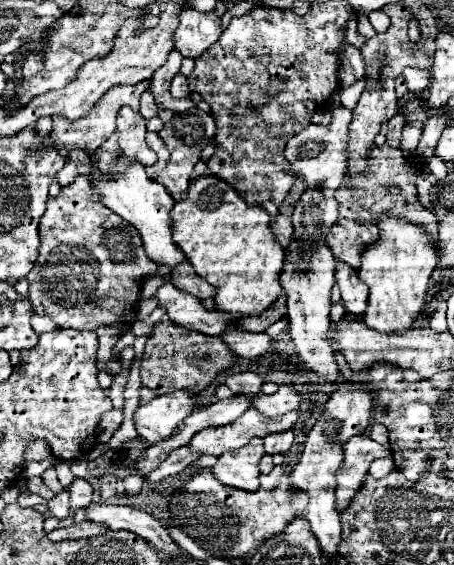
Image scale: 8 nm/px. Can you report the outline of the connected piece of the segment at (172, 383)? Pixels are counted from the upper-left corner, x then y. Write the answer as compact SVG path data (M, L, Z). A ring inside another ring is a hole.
M161 321L154 326L148 337L148 344L142 356L142 384L154 388L158 394L168 394L172 390L192 390L202 392L214 382L216 374L232 364L234 354L228 352L220 336L208 336L192 330L178 328L170 321Z

